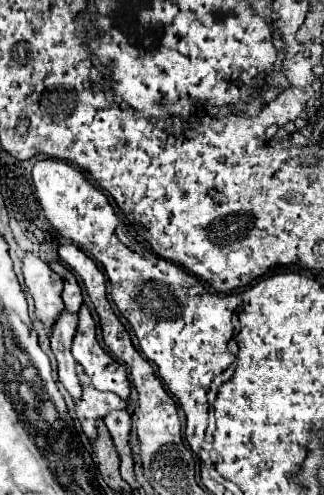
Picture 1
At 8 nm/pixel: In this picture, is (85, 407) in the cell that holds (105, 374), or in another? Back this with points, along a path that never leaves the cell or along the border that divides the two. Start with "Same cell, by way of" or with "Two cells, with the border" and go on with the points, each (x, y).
Two cells, with the border (92, 383), (98, 390), (108, 391), (117, 394), (120, 398), (123, 398), (125, 401), (128, 401)

